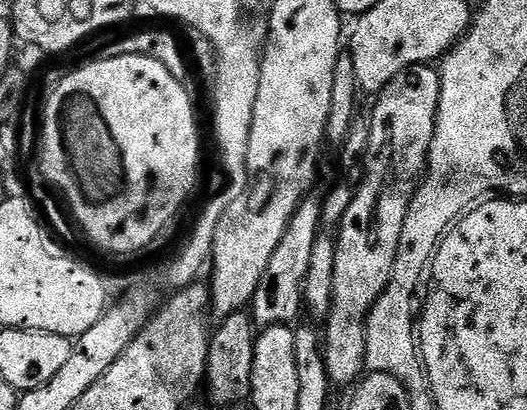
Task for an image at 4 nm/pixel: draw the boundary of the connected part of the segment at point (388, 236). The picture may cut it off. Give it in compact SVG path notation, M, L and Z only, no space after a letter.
M422 65L419 67L410 67L409 70L404 71L393 80L384 91L380 92L377 103L377 112L371 118L371 126L369 128L369 150L367 152L368 158L373 158L369 163L369 172L365 175L365 180L362 181L361 187L359 183L359 190L354 194L351 201L351 209L347 209L347 213L343 217L339 234L336 236L335 242L337 245L337 252L335 253L335 293L333 294L333 304L331 305L331 313L329 318L323 323L323 354L325 357L325 364L327 365L327 373L329 374L330 384L337 385L337 383L356 384L362 378L363 372L366 370L367 364L365 361L365 350L367 349L367 337L365 336L365 329L367 320L369 318L369 311L379 301L381 294L389 287L389 282L393 276L393 267L397 264L397 250L399 249L399 241L403 233L403 221L407 221L407 213L409 206L413 200L413 194L418 189L419 180L422 178L423 172L426 170L429 161L429 151L433 148L433 138L435 137L435 129L437 128L437 110L439 109L439 97L441 96L441 76L438 68L433 65Z

